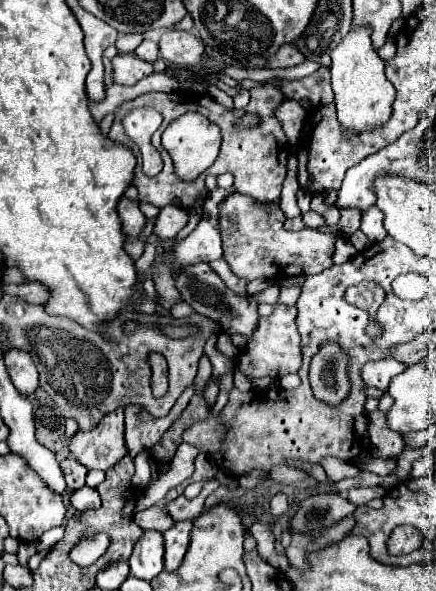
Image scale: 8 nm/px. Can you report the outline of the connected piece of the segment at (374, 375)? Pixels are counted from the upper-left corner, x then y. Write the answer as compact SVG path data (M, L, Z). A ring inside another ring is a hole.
M385 358L379 362L367 362L367 366L363 366L361 374L363 374L363 382L367 382L367 386L373 386L373 388L379 388L385 392L391 378L403 370L405 370L405 364L397 362L395 358Z

